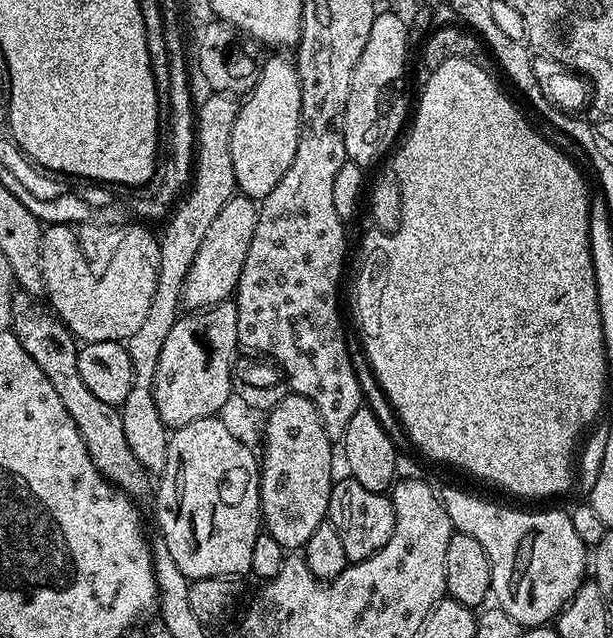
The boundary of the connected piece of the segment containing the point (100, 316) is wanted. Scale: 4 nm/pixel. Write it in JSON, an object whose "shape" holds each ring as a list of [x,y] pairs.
{"shape":[[[53,223],[43,230],[43,281],[45,282],[44,298],[52,312],[65,324],[82,344],[95,341],[128,341],[143,325],[147,318],[147,309],[151,309],[151,297],[155,297],[155,285],[159,281],[159,249],[161,244],[156,234],[152,235],[148,226],[143,225],[140,231],[133,231],[129,239],[125,239],[125,247],[115,252],[105,276],[97,278],[92,275],[90,263],[78,243],[78,232],[71,226]]]}

